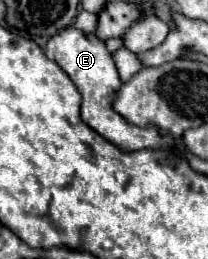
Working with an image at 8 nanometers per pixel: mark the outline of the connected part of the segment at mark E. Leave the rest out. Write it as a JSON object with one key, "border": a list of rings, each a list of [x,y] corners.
{"border":[[[68,27],[54,35],[46,45],[46,57],[56,61],[72,79],[76,89],[82,95],[82,121],[90,125],[96,133],[100,133],[110,143],[118,145],[122,151],[138,151],[138,149],[170,149],[174,145],[174,137],[160,135],[154,127],[136,127],[124,121],[120,117],[112,103],[116,99],[116,91],[122,87],[122,81],[118,77],[118,69],[114,65],[114,59],[110,51],[106,49],[104,41],[96,39],[92,33],[84,33],[76,27]]]}

